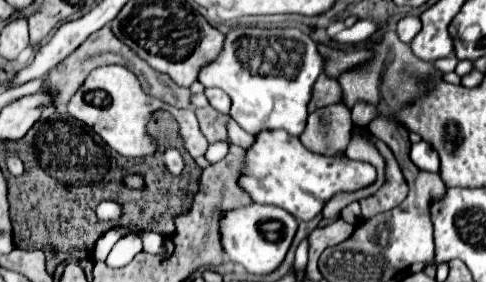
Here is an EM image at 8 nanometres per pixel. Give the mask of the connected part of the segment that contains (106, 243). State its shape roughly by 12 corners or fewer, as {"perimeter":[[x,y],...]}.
{"perimeter":[[116,228],[108,230],[94,250],[94,260],[104,262],[110,248],[120,240]]}

